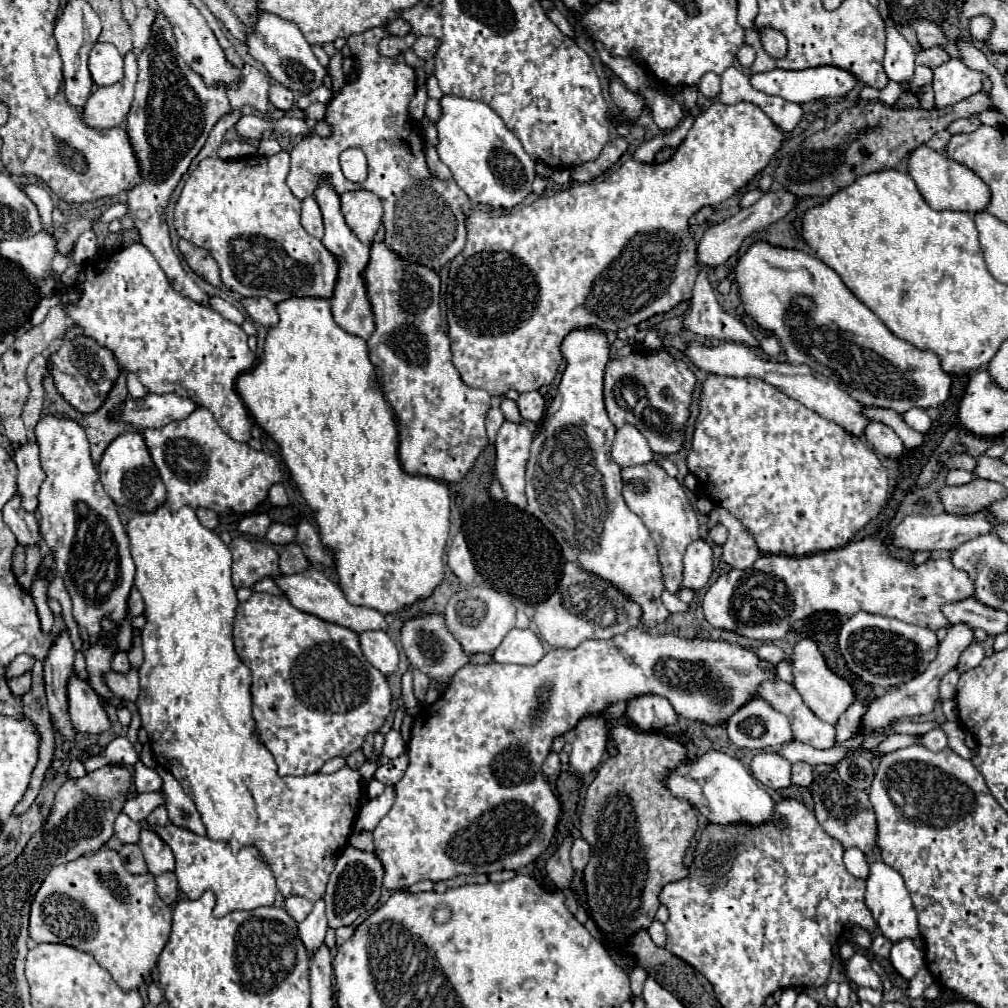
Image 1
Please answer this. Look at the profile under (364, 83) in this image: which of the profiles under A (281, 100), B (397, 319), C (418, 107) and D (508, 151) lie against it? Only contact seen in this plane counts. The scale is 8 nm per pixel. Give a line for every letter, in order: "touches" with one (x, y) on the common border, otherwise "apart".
A: apart
B: touches (406, 260)
C: touches (408, 106)
D: touches (462, 191)

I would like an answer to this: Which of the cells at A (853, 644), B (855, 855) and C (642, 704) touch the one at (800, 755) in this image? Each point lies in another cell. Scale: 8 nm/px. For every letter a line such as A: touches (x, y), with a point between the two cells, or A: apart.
A: apart
B: apart
C: apart

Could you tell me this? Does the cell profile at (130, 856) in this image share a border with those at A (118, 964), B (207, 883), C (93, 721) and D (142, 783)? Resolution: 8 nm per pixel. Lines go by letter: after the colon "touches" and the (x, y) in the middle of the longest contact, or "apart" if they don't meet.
A: touches (126, 868)
B: apart
C: apart
D: apart

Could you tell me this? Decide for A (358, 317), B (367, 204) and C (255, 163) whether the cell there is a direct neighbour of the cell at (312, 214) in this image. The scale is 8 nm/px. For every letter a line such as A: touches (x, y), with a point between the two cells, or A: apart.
A: touches (321, 216)
B: apart
C: touches (304, 227)

